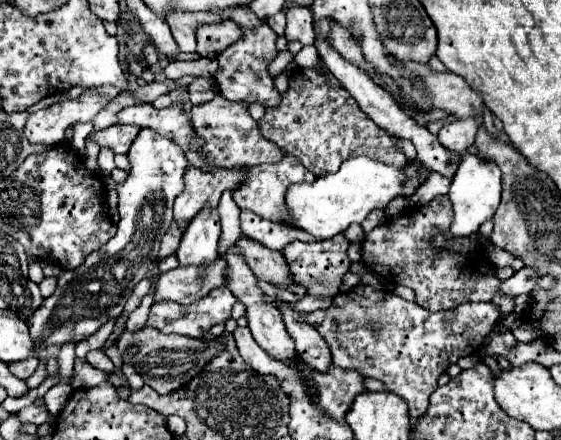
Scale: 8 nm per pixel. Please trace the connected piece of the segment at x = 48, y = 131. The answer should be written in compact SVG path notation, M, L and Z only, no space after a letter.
M85 90L75 100L61 100L45 110L29 114L25 136L31 144L55 144L73 122L91 122L109 104L109 96Z

